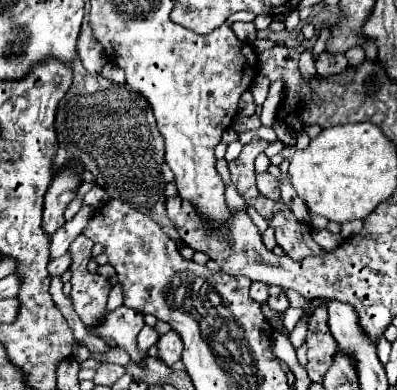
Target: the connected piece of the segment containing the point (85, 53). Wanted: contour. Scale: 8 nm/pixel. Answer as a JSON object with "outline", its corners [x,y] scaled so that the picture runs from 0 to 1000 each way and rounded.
{"outline":[[[222,44],[212,49],[207,59],[207,85],[196,95],[196,141],[207,151],[207,167],[217,172],[222,187],[252,187],[252,177],[272,162],[267,151],[267,136],[257,131],[257,115],[237,100],[232,79],[227,79],[227,64],[222,64]]]}

